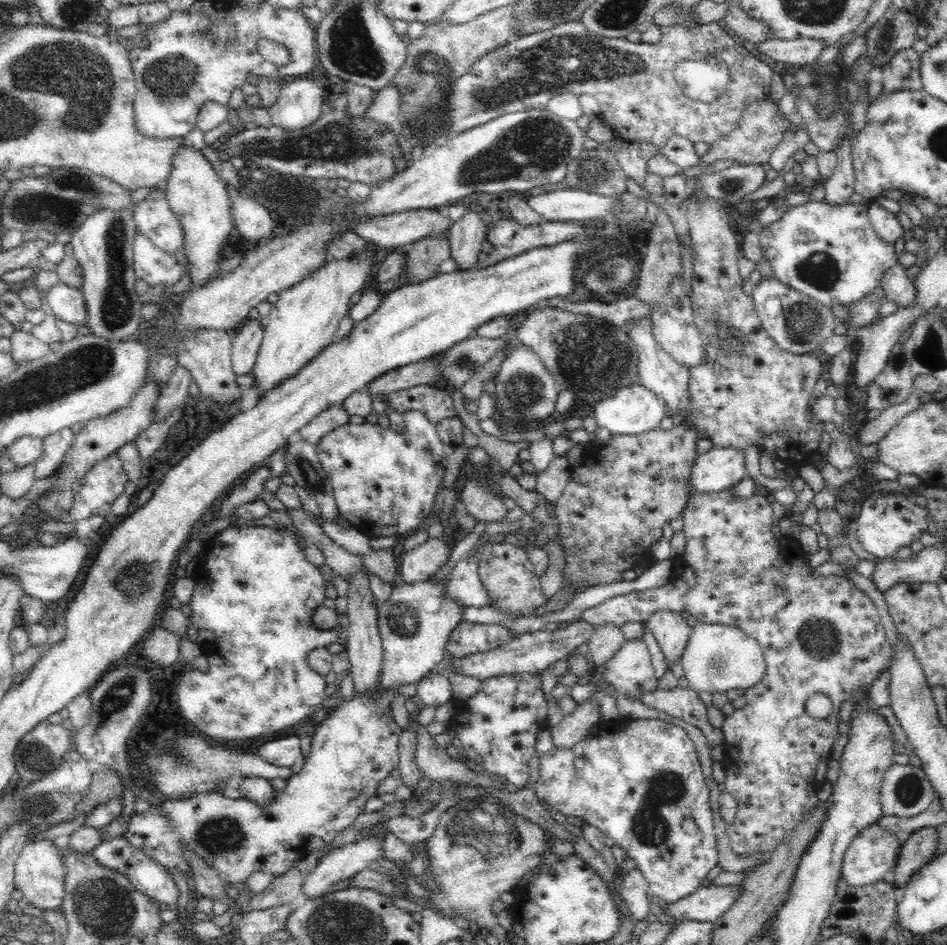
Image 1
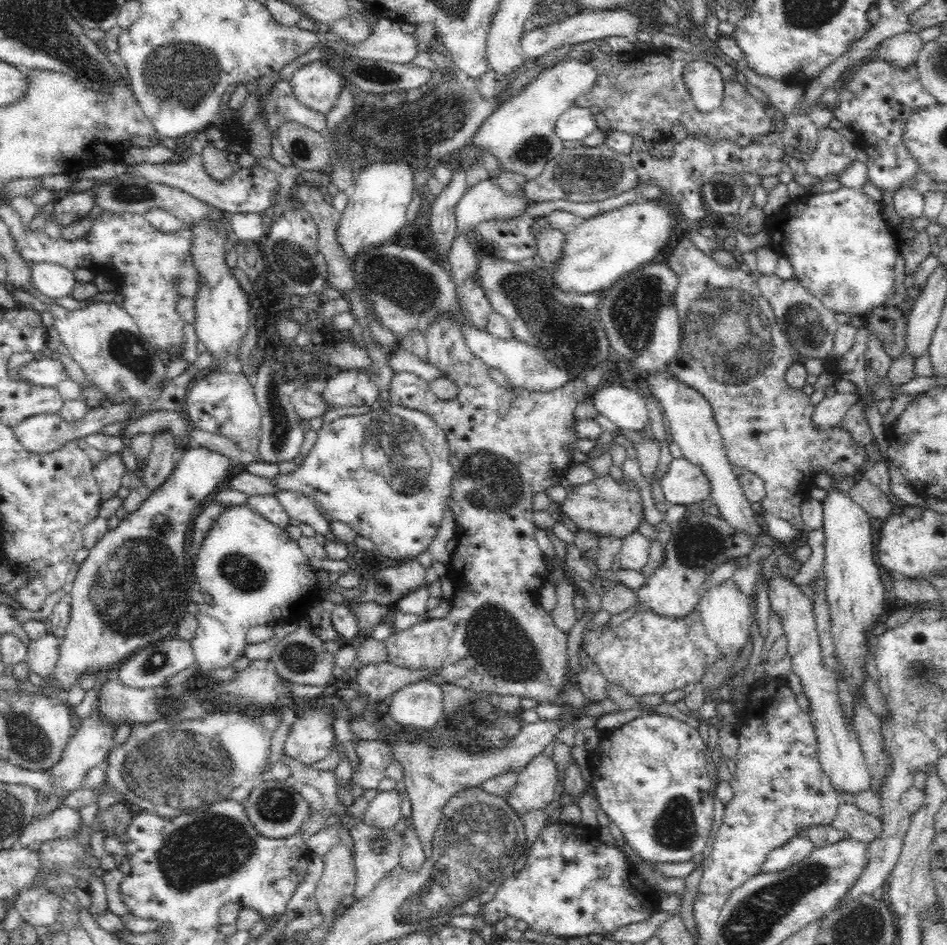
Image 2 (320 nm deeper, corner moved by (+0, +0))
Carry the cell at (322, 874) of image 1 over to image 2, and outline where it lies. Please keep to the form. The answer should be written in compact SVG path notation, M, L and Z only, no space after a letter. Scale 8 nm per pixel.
M396 789L378 790L376 793L376 797L370 802L362 822L376 828L394 827L402 817L402 813L400 813L402 796Z

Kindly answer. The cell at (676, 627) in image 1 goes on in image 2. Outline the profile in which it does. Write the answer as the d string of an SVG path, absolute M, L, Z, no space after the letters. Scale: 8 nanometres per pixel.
M707 511L688 512L680 520L670 522L669 526L672 535L666 546L661 547L663 556L661 565L652 569L644 584L636 590L644 610L650 609L662 616L680 618L692 612L699 604L704 592L702 585L705 584L708 575L727 560L748 555L755 548L755 544L772 550L782 575L792 578L801 567L798 562L790 558L783 547L780 547L778 541L774 541L766 532L753 540L748 532L730 526L721 516L712 515Z

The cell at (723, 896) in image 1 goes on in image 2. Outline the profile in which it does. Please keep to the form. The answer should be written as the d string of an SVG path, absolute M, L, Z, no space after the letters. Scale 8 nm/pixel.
M796 834L786 844L782 844L782 846L771 850L767 854L767 859L760 869L764 872L766 870L771 870L772 872L784 870L790 865L795 865L803 858L806 858L816 848L818 846L809 839L807 834Z

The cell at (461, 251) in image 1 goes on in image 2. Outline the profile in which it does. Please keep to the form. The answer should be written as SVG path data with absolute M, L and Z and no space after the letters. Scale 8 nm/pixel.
M468 278L466 284L459 290L461 303L469 313L469 319L476 329L486 329L489 314L493 312L486 294L475 278Z

